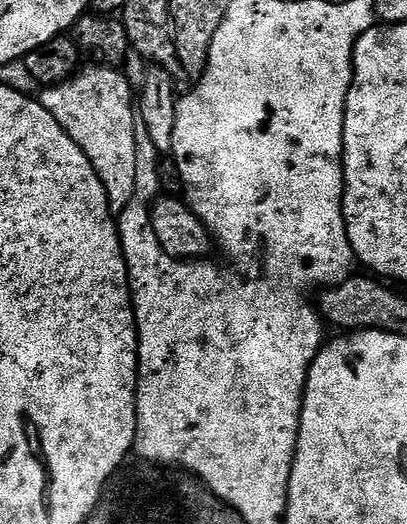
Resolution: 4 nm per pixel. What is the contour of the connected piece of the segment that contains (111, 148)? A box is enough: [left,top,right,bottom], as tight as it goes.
[37,65,141,213]

